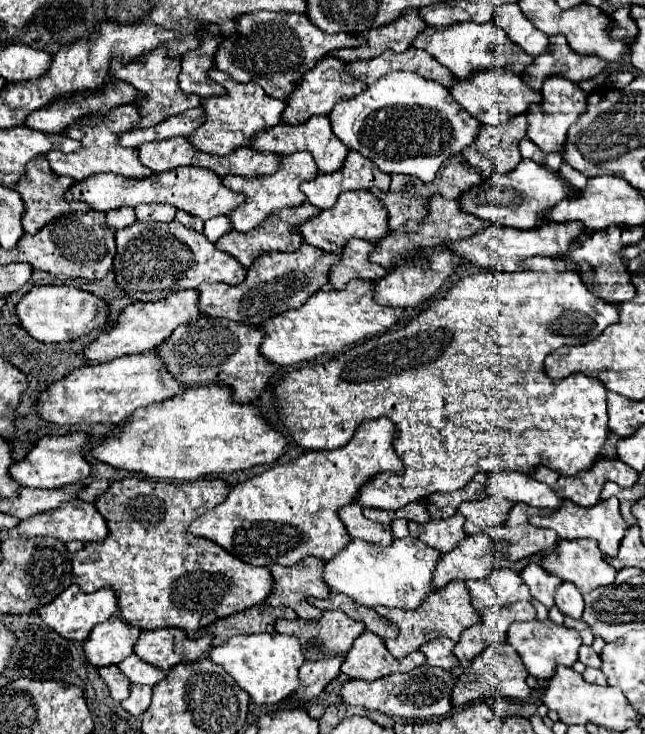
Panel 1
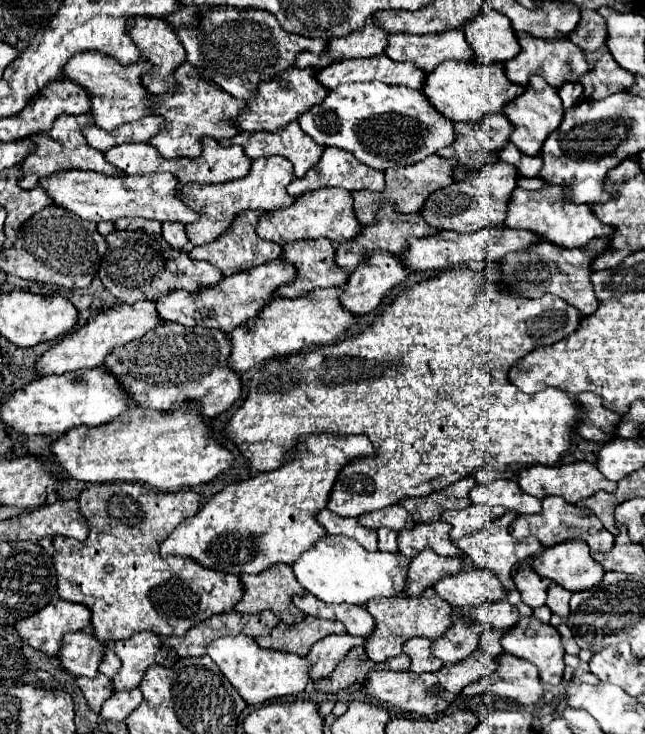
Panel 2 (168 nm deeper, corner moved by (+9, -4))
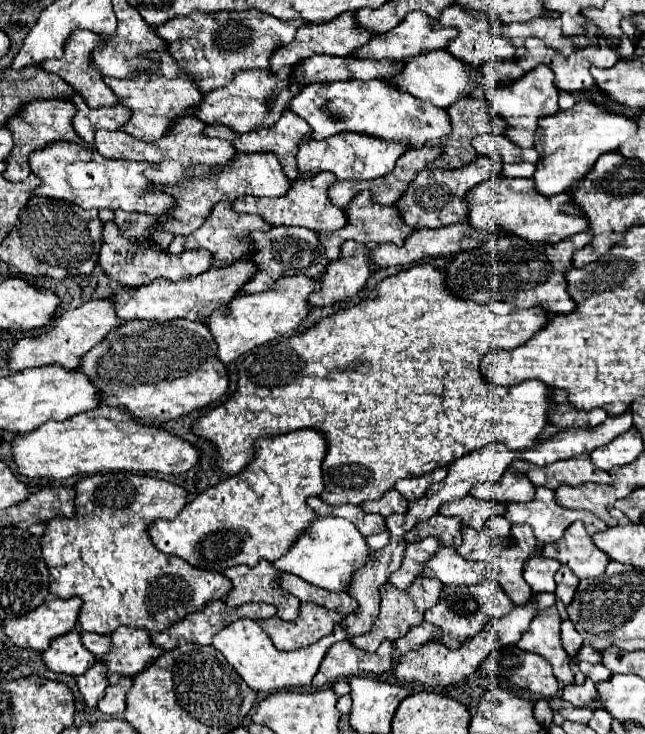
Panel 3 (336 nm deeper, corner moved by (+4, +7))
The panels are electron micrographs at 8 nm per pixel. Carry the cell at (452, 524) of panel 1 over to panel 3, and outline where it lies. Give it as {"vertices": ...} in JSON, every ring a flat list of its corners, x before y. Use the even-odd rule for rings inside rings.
{"vertices":[[434,516,428,522,420,522,412,534,418,538,426,538,426,536,434,536,442,542,442,546,452,546,458,548,462,542,460,536,460,526,462,522,458,518,446,518,446,516]]}

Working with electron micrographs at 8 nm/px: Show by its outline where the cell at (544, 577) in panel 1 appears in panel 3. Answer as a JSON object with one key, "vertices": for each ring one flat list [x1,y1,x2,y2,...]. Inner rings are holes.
{"vertices":[[534,556,524,566,524,580,530,584,534,594,554,592,554,574,560,570,558,560]]}

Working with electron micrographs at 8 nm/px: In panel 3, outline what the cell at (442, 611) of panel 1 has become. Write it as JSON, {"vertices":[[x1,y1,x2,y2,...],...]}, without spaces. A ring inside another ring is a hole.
{"vertices":[[418,576,418,580,414,580,414,584,410,584,410,588,406,592,400,592,398,588,394,588,392,584,384,584,380,588,380,596,382,596,382,604,380,604,380,614,374,622,374,626,370,628,368,634,362,634,362,636,352,636,348,638,350,644,354,644,356,648,360,650,366,650,366,652,374,652,382,640,398,640,402,638,412,626,418,626,422,624,422,616,424,612,434,606,434,602,438,602,438,594,442,590,442,582,440,580,434,580,434,578,424,578,424,576]]}

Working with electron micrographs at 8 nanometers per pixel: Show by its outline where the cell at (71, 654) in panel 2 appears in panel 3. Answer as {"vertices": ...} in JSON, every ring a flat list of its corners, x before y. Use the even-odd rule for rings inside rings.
{"vertices":[[68,632,50,642,48,650,42,652,42,660,46,668,56,674,78,676,94,666,96,656,80,644,80,636,76,632]]}

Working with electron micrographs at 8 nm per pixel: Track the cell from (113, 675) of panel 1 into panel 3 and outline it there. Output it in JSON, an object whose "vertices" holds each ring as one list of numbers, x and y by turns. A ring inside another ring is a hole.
{"vertices":[[96,662,88,672,76,676,76,684,78,684,80,694,84,696,86,706,94,708,98,704,98,700,104,696,104,690,108,686,106,666,102,662]]}

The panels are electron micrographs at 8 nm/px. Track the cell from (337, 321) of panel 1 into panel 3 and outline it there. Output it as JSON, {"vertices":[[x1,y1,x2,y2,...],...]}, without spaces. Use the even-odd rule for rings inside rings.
{"vertices":[[286,276,282,280,276,280,274,288,260,294,238,294,230,300,226,312,212,312,210,320,206,320,206,326,218,344,218,360,222,360,222,364,230,364,256,346,292,334,308,316,308,294,314,290,318,290,316,280,310,280,308,276]]}

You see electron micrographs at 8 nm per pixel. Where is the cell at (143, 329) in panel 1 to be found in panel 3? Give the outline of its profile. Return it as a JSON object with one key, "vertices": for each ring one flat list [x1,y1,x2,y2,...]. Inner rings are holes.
{"vertices":[[92,300,76,310,68,310,60,314,52,326,48,326,44,332,36,336,24,336,20,338,8,352,8,368,10,372,20,372,34,366,48,366,48,364,60,364,62,368,76,368,80,364,80,358,98,342,106,338,106,334,114,328,118,328,122,320,114,312,114,304,110,300]]}

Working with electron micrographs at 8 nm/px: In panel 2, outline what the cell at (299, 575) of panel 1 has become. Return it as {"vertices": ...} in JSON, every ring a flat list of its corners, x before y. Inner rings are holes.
{"vertices":[[275,563,269,569,257,573,257,575,241,575,241,583,245,587,245,595,243,599,237,603,235,611,239,613,261,613,265,609,271,609,283,623,301,623,305,619,305,615,293,605,293,597,301,593,301,585,297,583,297,579,293,579,293,569,291,565,285,563]]}

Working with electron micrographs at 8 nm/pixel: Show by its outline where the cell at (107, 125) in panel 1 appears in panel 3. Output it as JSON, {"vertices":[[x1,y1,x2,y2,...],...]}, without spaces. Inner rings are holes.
{"vertices":[[32,100,32,102,26,102,14,116,10,116,6,122,6,128,14,136,14,148,10,156,6,156,4,178,10,182,26,180,26,176,30,176,28,154,34,150,42,150,50,142,68,140,68,142,78,142,82,146,88,146,86,142,82,142,82,138,72,128,74,114,76,114,76,108,74,104,70,104,70,100]]}

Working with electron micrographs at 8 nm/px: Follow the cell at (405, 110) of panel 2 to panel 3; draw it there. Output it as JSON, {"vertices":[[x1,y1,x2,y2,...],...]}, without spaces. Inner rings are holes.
{"vertices":[[346,80,330,84,304,86,288,104,288,108,304,118,312,128,314,140,326,140,338,132,360,132,384,140,408,140,410,148,422,148,428,140,438,140,450,134,450,118,444,108,402,94,382,80]]}

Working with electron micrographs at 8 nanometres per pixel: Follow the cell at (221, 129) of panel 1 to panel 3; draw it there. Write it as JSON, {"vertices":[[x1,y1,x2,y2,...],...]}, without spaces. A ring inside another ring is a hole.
{"vertices":[[150,52,150,60,154,60,154,64,160,62,160,70,140,72,132,78,104,78,118,96,118,102,130,110,130,120,122,124,120,130,146,142,154,142,162,134,166,134,172,120,186,116,188,108,198,106,204,96,196,82,178,68,178,64,168,56,168,52]]}

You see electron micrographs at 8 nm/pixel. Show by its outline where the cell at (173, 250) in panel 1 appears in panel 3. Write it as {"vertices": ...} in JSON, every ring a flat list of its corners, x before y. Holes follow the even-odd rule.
{"vertices":[[106,222,102,226,102,248,98,256,98,264,104,268,104,272,112,278,118,280,122,286,128,288,138,288,144,284,150,284,156,278,168,278,168,280,184,280,192,278,200,272,206,272,212,266,212,256,206,250,184,250,180,256,170,256,166,252,154,250,156,246,152,242,136,242,136,240,126,240,114,222]]}

